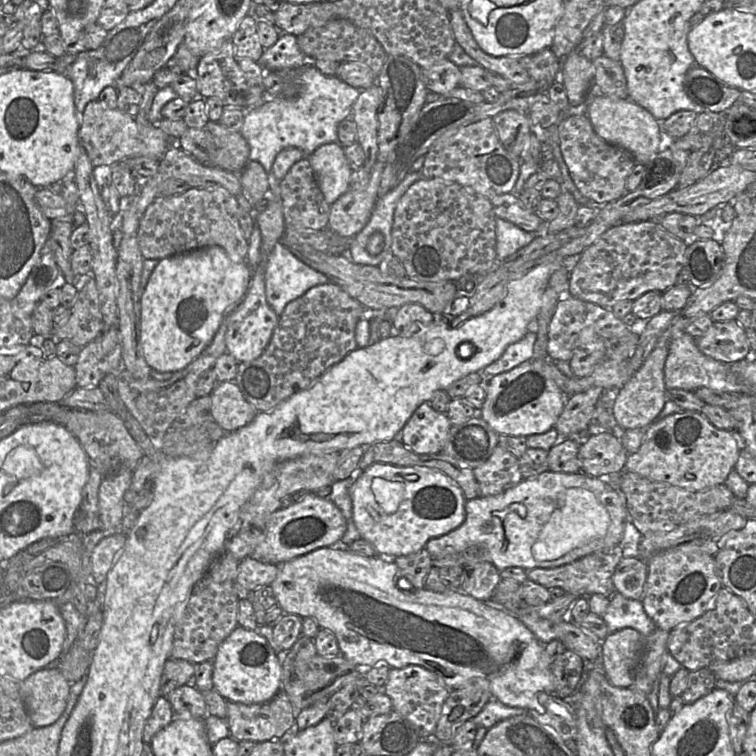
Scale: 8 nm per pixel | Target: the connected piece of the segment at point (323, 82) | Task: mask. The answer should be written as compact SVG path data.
M281 33L278 41L264 49L258 62L266 71L302 68L303 91L294 98L266 97L259 107L247 110L241 129L250 147L249 161L259 162L267 172L281 180L291 166L310 156L319 146L338 142L339 123L350 118L353 105L362 89L354 88L340 78L319 71L300 50L297 36Z

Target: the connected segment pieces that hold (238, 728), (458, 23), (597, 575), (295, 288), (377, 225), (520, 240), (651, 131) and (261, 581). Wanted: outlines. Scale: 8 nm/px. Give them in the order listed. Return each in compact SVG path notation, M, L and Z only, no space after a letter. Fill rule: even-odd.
M280 690L271 700L259 704L243 704L228 701L227 722L230 737L236 741L253 741L256 743L264 741L279 740L290 728L296 724L293 708L287 694Z
M460 9L450 11L449 20L455 42L478 63L478 66L507 79L513 86L522 85L531 81L537 81L538 83L553 83L560 79L562 60L558 59L550 48L543 49L538 53L527 56L494 57L485 53L479 47L466 25Z
M619 544L608 550L594 552L559 567L526 570L527 580L532 580L548 590L562 588L567 594L574 594L576 596L588 597L593 594L601 594L610 598L614 593L618 593L613 584L613 575L623 557L623 550Z
M281 241L271 253L265 271L266 299L278 316L286 305L309 289L330 283L329 278L299 260Z
M424 156L416 159L411 167L411 172L409 172L396 187L390 190L383 197L378 198L369 222L360 233L351 239L350 248L347 250L347 258L357 264L378 266L382 271L387 271L387 263L393 256L391 245L395 208L400 198L409 189L409 187L414 182L422 179L421 169L423 167L424 160Z
M496 217L496 254L498 261L513 256L521 248L530 244L538 235L526 232L513 223Z
M607 95L594 97L588 105L587 116L600 138L625 149L636 162L646 165L659 152L661 127L658 120L629 98L621 99Z
M253 557L241 560L238 566L237 585L245 594L251 594L256 588L270 585L277 576L279 566L264 563Z

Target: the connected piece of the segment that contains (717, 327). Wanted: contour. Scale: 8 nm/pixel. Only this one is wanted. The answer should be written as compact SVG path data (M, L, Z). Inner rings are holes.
M736 320L713 322L696 344L703 354L726 364L751 357L746 330Z

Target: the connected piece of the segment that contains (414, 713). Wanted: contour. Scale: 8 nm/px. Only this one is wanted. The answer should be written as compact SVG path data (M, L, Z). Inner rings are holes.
M408 665L390 669L384 691L391 700L393 710L413 726L421 740L431 739L441 716L443 703L450 693L444 681L422 666Z

